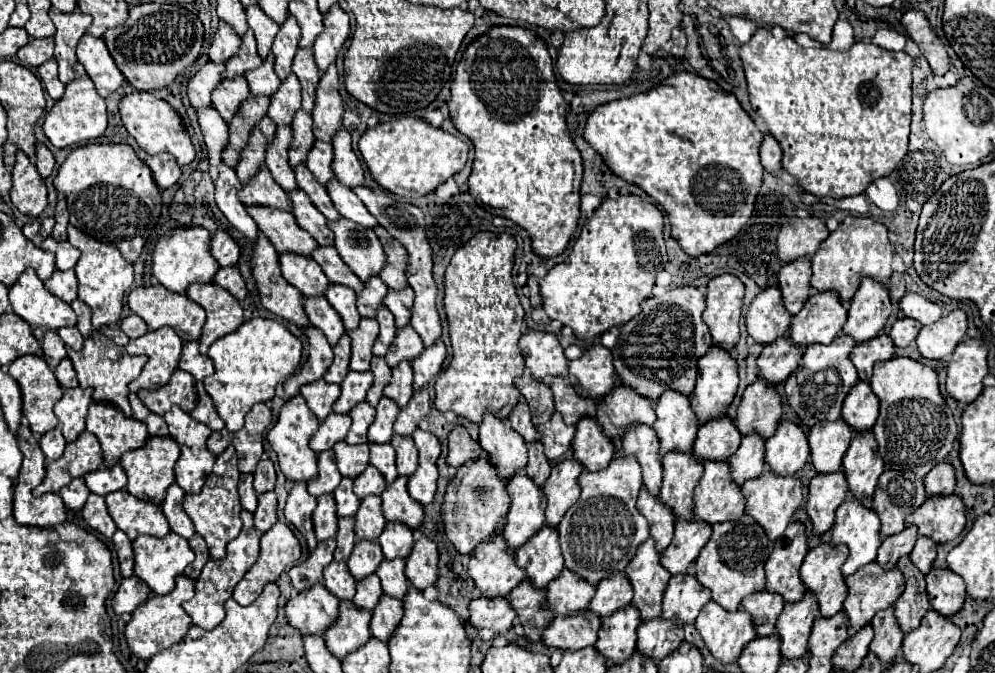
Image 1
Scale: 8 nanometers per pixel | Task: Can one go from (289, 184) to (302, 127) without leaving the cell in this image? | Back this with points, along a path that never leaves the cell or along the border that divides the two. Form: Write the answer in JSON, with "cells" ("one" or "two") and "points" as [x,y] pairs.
{"cells":"two","points":[[291,126],[291,129],[293,130],[293,141],[291,141],[289,147],[288,160],[289,165],[291,165],[292,168],[294,168]]}

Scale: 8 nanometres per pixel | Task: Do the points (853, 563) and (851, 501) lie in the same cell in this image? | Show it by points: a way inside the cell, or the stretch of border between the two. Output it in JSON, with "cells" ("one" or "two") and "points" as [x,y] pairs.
{"cells":"one","points":[[870,549]]}

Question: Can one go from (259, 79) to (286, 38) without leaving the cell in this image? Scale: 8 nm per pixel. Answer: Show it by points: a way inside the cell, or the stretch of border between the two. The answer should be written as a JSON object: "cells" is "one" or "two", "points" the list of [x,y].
{"cells":"two","points":[[272,52],[275,56],[275,73],[282,82]]}

